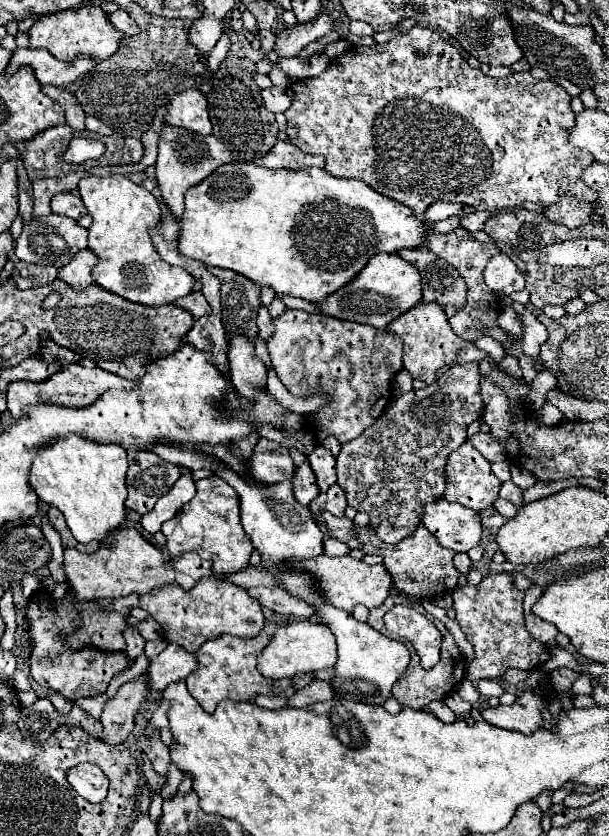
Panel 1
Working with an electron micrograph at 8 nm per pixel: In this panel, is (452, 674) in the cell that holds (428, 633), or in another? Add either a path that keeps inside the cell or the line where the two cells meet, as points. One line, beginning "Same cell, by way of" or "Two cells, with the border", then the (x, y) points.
Two cells, with the border (414, 608), (423, 616), (426, 616), (438, 628), (441, 632), (441, 637), (443, 637), (439, 662), (433, 668), (424, 670)

